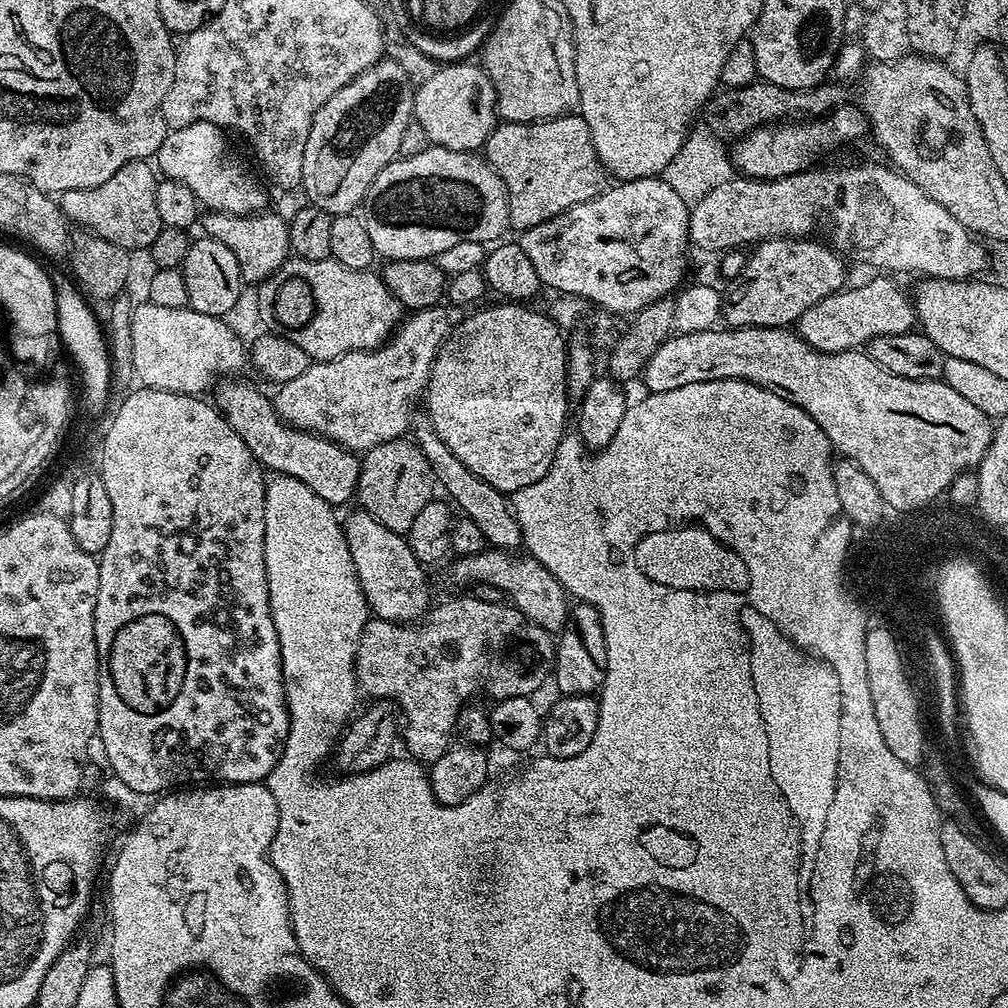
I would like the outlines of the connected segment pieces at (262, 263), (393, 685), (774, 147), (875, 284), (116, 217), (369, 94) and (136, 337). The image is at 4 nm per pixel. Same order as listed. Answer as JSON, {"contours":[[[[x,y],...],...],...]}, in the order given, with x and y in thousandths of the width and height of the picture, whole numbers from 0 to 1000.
{"contours":[[[[269,208],[248,214],[228,214],[225,210],[207,209],[201,215],[201,222],[203,235],[220,240],[220,244],[228,244],[228,248],[232,248],[232,256],[236,256],[236,264],[243,283],[257,284],[288,256],[286,218],[273,214]]],[[[461,589],[461,591],[452,591],[449,593],[445,599],[437,599],[428,604],[424,608],[423,613],[418,614],[416,617],[410,617],[408,619],[392,619],[386,615],[374,615],[372,613],[366,613],[363,617],[363,621],[359,625],[357,630],[357,636],[353,639],[353,658],[351,660],[351,666],[353,669],[353,674],[355,676],[355,683],[358,688],[361,687],[368,692],[373,694],[387,694],[393,699],[396,709],[400,714],[399,722],[399,738],[405,741],[404,749],[408,753],[414,756],[420,756],[422,759],[428,760],[435,752],[438,752],[438,748],[442,748],[442,744],[449,737],[450,727],[452,726],[452,713],[454,708],[460,702],[462,696],[469,693],[468,690],[476,683],[476,678],[480,675],[480,683],[482,686],[488,689],[488,692],[492,694],[501,694],[502,692],[510,692],[511,690],[518,690],[521,692],[527,691],[528,687],[532,687],[540,679],[540,674],[545,674],[546,663],[540,660],[540,655],[536,651],[532,651],[528,656],[524,655],[503,655],[500,652],[500,646],[507,641],[508,635],[528,635],[532,631],[533,624],[520,612],[518,608],[513,605],[507,598],[504,597],[482,597],[475,596],[474,593],[468,591],[467,589]]],[[[848,102],[840,103],[832,104],[820,115],[778,121],[743,131],[729,142],[730,147],[726,149],[727,164],[731,164],[743,178],[760,179],[786,175],[801,168],[808,157],[830,142],[845,141],[862,132],[863,124],[856,108]]],[[[869,272],[866,278],[850,286],[838,284],[832,290],[815,296],[792,318],[792,331],[804,344],[813,349],[843,349],[856,346],[867,335],[877,331],[895,331],[910,324],[909,308],[900,289],[896,290],[881,272]]],[[[134,159],[125,161],[125,165],[121,165],[121,169],[117,169],[117,173],[105,177],[105,181],[101,181],[101,185],[93,185],[85,188],[65,188],[59,191],[58,201],[64,218],[72,223],[79,222],[75,224],[92,230],[97,236],[105,236],[105,240],[113,240],[113,244],[121,244],[128,248],[148,247],[161,227],[157,216],[157,203],[153,197],[156,182],[156,168],[147,159]]],[[[378,58],[374,63],[367,65],[359,73],[352,75],[343,85],[339,85],[339,89],[335,89],[335,93],[331,93],[331,97],[327,97],[327,101],[323,101],[317,106],[315,113],[312,113],[312,121],[308,125],[308,133],[304,137],[304,153],[300,157],[300,190],[306,193],[305,201],[309,203],[309,205],[323,208],[323,212],[327,212],[328,214],[343,214],[352,211],[354,207],[360,203],[361,194],[367,188],[371,177],[375,177],[375,173],[379,173],[379,169],[387,160],[397,155],[399,133],[403,129],[403,125],[410,122],[410,84],[405,84],[405,75],[401,72],[400,65],[393,60],[385,59],[386,58]]],[[[137,302],[131,307],[131,368],[138,380],[153,387],[198,393],[216,375],[226,375],[244,361],[244,341],[226,325],[225,316],[196,312],[191,306]]]]}

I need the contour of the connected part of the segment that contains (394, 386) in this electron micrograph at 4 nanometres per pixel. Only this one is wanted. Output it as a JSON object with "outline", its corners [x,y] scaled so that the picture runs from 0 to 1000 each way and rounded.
{"outline":[[[434,304],[412,307],[377,344],[367,349],[344,349],[330,357],[310,359],[296,375],[277,382],[272,392],[274,410],[284,420],[313,429],[354,450],[360,450],[379,438],[398,436],[406,428],[409,414],[414,408],[413,400],[416,397],[418,400],[422,392],[431,355],[457,316],[458,310],[454,306]]]}

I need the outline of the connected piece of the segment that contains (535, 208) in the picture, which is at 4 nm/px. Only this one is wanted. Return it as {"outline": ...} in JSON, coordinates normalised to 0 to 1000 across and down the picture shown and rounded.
{"outline":[[[574,113],[535,119],[529,123],[493,122],[486,137],[480,142],[478,154],[494,173],[494,177],[498,177],[500,188],[504,190],[504,221],[509,227],[512,226],[513,231],[565,208],[565,204],[573,200],[589,196],[597,189],[597,184],[600,182],[598,179],[601,179],[601,172],[585,137],[585,129]]]}

